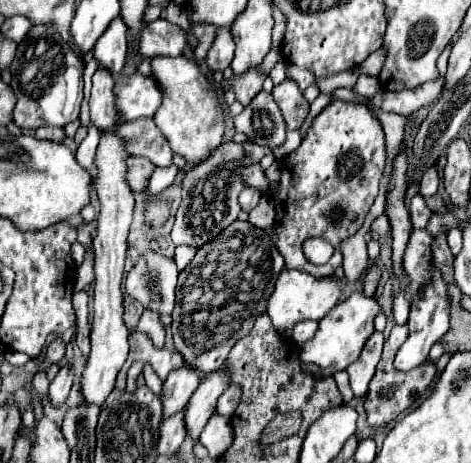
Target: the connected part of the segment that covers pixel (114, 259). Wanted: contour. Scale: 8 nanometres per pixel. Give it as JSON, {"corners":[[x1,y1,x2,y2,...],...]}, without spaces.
{"corners":[[103,130,101,142,97,148,97,168,99,176,93,182,99,200,101,212,97,220,97,236,93,238,95,248,95,318,91,330,91,354,87,366,81,376,81,402,85,406,95,404,103,406,107,396,115,386,115,378,121,366,127,360,129,352,129,330,123,322,123,292,121,292,121,278,123,278,123,264,125,264,125,250,127,250,127,232,133,216,133,192,125,182,125,160,129,154,125,152,123,140,115,134,115,130]]}

